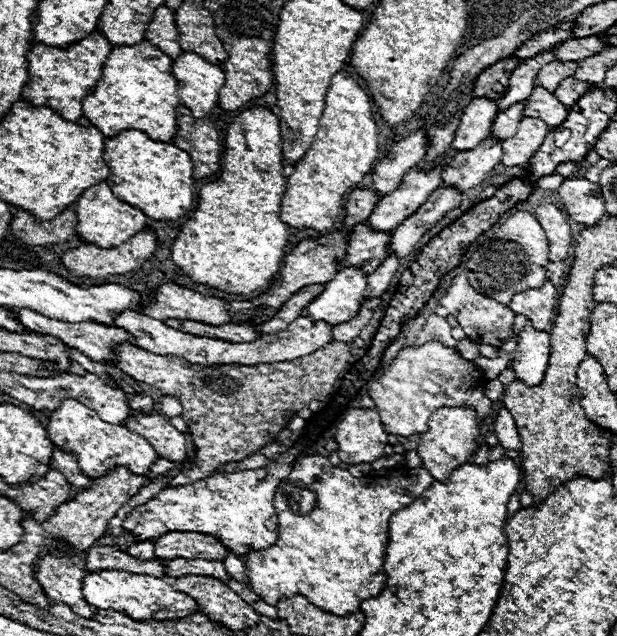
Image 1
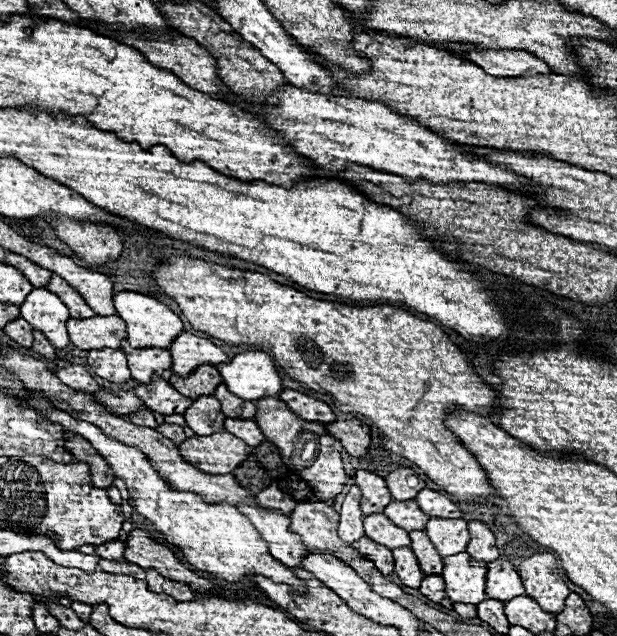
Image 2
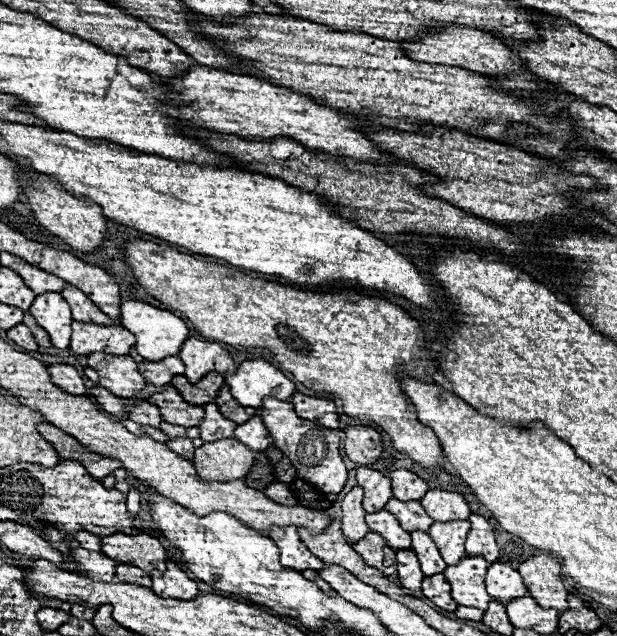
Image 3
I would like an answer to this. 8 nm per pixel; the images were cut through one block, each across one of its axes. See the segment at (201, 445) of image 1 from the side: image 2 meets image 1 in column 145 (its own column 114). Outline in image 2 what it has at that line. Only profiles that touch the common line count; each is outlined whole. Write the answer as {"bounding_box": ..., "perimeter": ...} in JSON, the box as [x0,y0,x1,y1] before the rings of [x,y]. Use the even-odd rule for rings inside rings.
{"bounding_box":[88,348,130,382],"perimeter":[[[102,348],[94,350],[88,356],[88,366],[92,366],[94,374],[108,380],[108,382],[126,382],[130,380],[130,370],[126,364],[126,354],[122,350],[112,350],[112,348]]]}

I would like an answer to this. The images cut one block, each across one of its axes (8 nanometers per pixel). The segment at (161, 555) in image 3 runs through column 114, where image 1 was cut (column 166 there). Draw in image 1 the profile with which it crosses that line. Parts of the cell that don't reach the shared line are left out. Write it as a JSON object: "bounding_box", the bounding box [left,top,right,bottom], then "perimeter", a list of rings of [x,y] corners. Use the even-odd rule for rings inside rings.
{"bounding_box":[154,532,228,560],"perimeter":[[[168,532],[154,540],[154,550],[158,560],[174,560],[174,558],[204,558],[204,560],[222,560],[228,550],[210,534],[198,532]]]}

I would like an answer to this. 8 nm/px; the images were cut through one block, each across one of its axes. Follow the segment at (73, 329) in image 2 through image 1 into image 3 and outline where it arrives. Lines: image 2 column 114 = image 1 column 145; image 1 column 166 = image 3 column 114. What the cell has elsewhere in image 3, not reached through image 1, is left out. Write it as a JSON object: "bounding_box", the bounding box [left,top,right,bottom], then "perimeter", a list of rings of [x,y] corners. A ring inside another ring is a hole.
{"bounding_box":[70,322,136,354],"perimeter":[[[72,322],[70,348],[74,354],[128,354],[136,344],[134,336],[124,326],[98,326],[90,322]]]}

